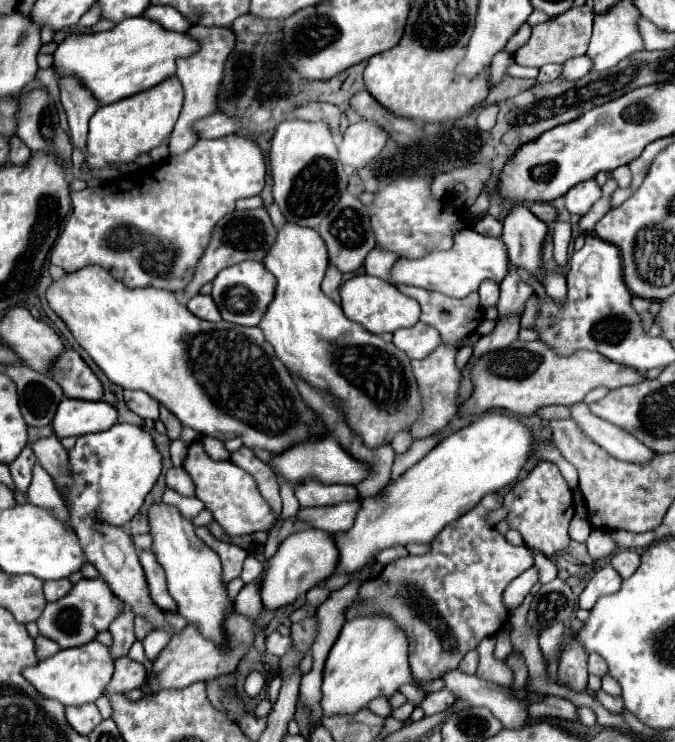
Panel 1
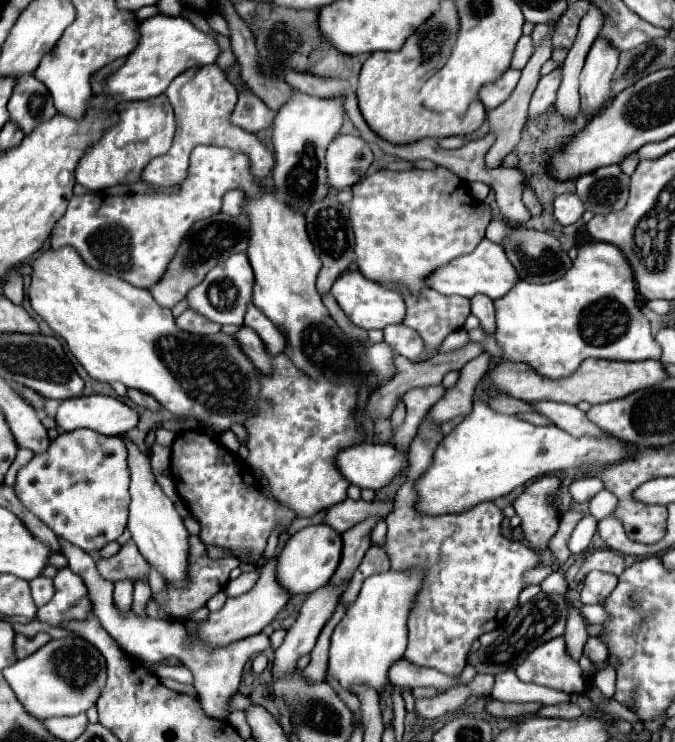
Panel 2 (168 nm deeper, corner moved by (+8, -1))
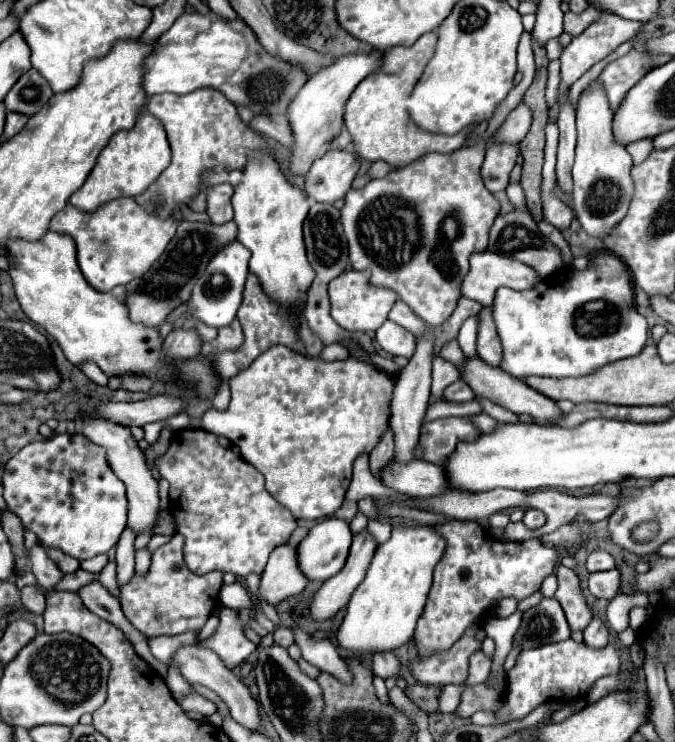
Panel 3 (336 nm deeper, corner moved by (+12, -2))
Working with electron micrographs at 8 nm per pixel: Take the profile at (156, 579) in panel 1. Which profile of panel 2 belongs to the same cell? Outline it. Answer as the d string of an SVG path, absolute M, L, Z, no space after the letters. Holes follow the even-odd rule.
M130 539L114 557L110 559L98 559L96 563L100 577L108 581L116 579L142 579L148 577L148 561L140 555L136 543Z

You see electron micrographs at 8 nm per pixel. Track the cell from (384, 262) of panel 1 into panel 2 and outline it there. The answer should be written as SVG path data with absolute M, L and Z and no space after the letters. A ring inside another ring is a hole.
M424 291L424 295L420 297L412 297L412 295L404 295L404 301L406 301L406 317L404 317L404 325L406 327L412 327L418 331L418 335L424 339L424 345L428 347L430 355L432 351L436 351L442 341L452 333L452 331L458 331L462 329L466 317L470 315L470 299L466 297L460 297L460 295L440 295L438 291Z

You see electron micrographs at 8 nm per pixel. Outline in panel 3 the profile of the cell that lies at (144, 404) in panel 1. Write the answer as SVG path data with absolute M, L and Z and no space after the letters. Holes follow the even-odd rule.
M84 364L84 366L80 366L80 370L82 370L92 382L96 382L98 386L106 386L106 384L108 384L108 376L106 376L96 364Z

